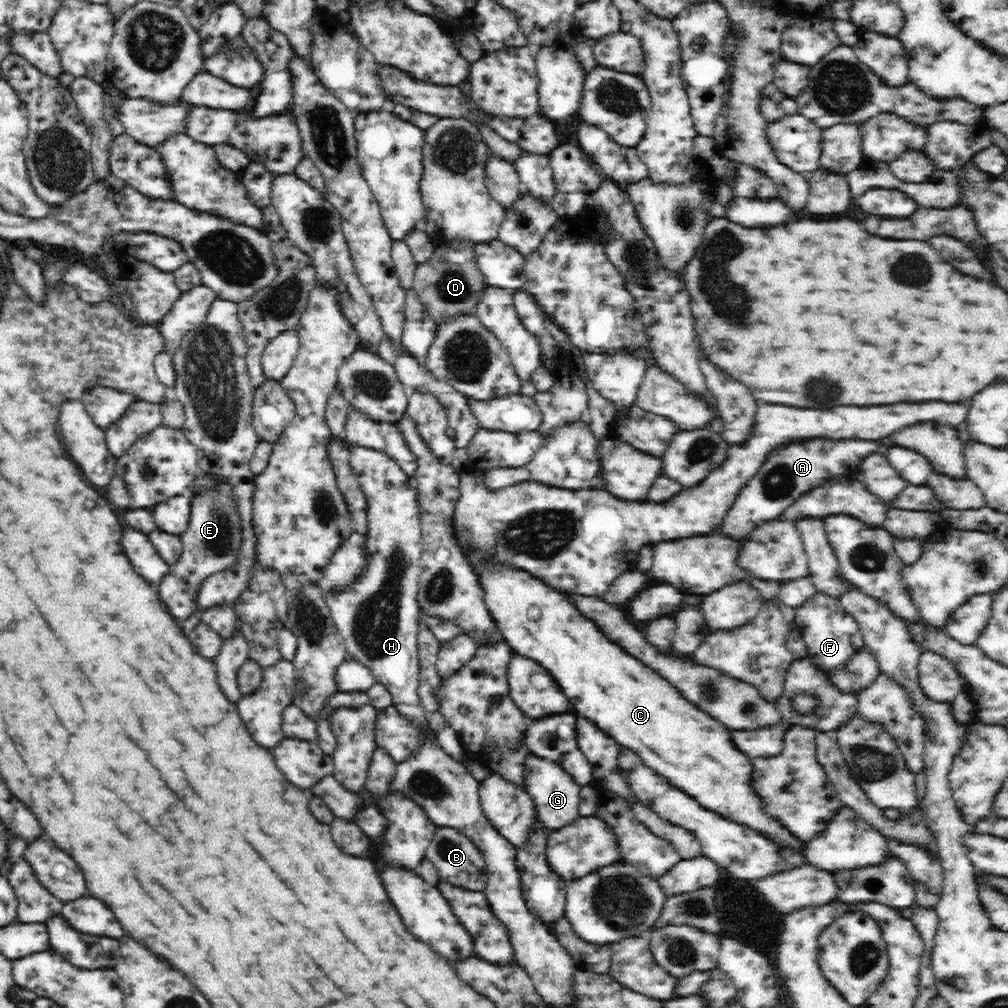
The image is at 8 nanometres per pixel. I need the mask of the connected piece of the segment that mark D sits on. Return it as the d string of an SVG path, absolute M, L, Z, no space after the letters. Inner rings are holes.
M436 239L435 243L438 248L434 256L425 263L419 263L415 270L413 289L419 295L425 311L441 325L456 317L474 315L488 284L475 258L474 244L462 241L447 244Z

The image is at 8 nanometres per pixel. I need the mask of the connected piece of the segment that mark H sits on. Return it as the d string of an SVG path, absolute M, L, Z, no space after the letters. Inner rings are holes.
M346 436L338 440L348 450L350 469L354 477L356 477L356 480L358 480L360 491L362 491L362 493L365 495L368 504L367 517L369 533L367 534L367 550L365 560L370 562L370 566L368 566L366 569L366 573L364 573L352 586L349 586L341 593L336 593L332 596L326 597L325 601L328 603L329 613L334 619L338 632L342 635L342 638L344 638L348 656L351 656L354 659L364 663L364 666L367 666L375 674L375 678L390 689L390 692L393 696L394 705L396 705L396 709L400 710L400 713L405 714L412 720L417 720L417 722L423 722L423 724L427 724L422 706L420 705L420 699L417 696L420 672L419 642L417 638L419 637L422 617L422 612L419 608L419 599L417 598L419 590L419 578L421 575L420 571L422 570L421 511L419 510L419 496L415 490L411 490L408 486L405 486L404 478L406 478L407 474L400 469L399 464L394 459L388 457L378 449L356 445L356 443L350 443L350 441L348 441L348 437Z

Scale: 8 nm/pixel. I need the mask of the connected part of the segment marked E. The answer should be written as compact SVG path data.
M224 483L222 490L206 496L193 497L191 517L188 528L179 533L182 550L179 560L170 565L170 573L158 584L162 600L166 602L168 610L176 620L186 620L192 614L199 612L198 602L201 581L208 576L227 570L228 566L238 562L236 550L240 546L240 527L238 515L234 511L230 488Z

